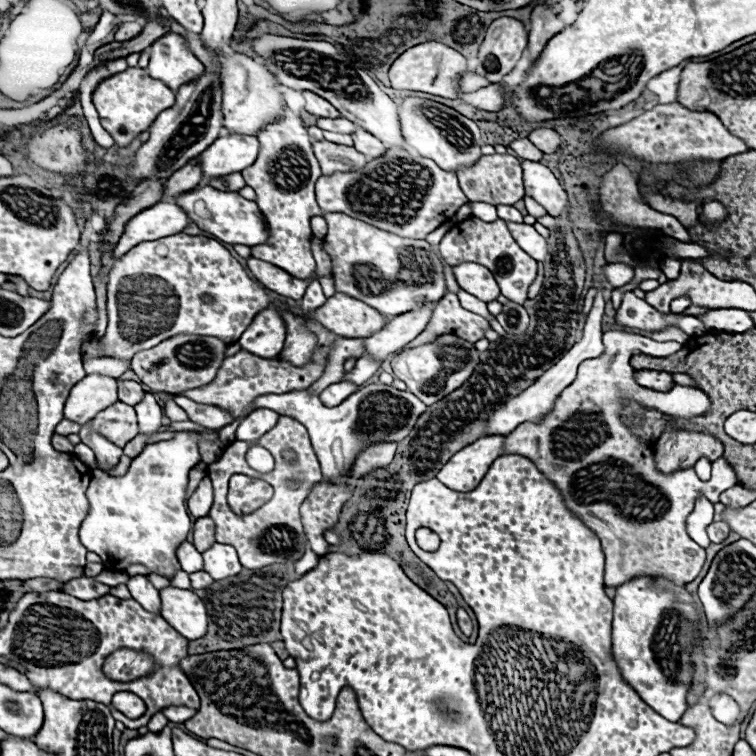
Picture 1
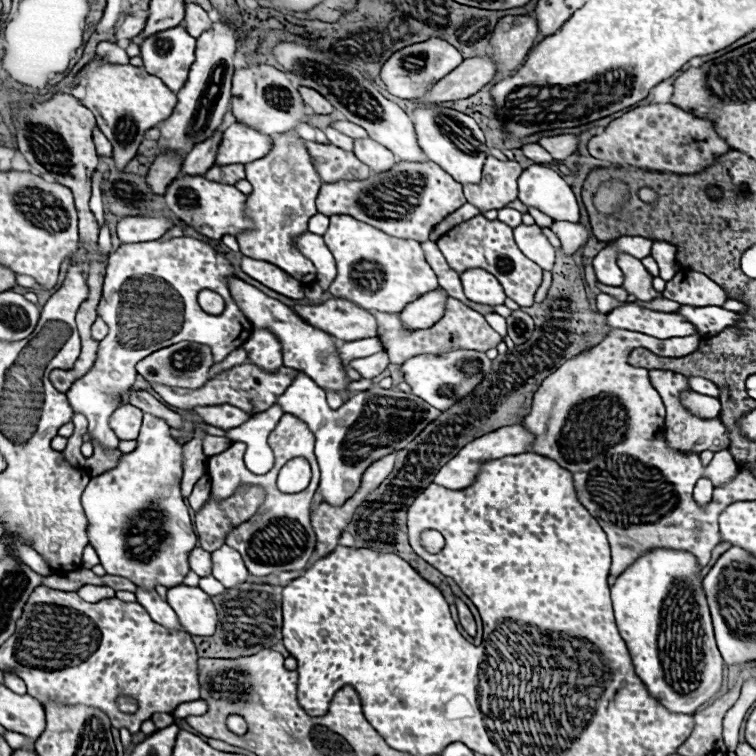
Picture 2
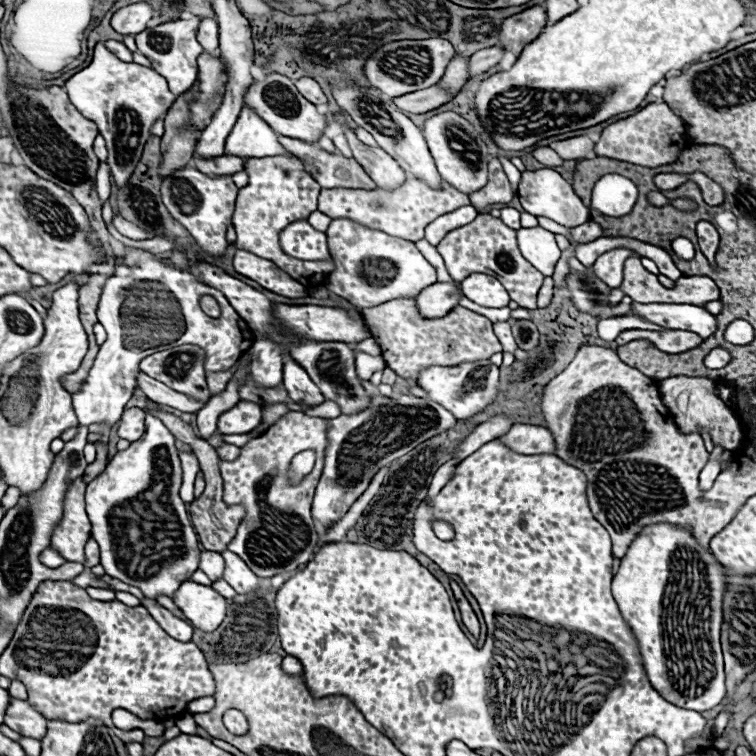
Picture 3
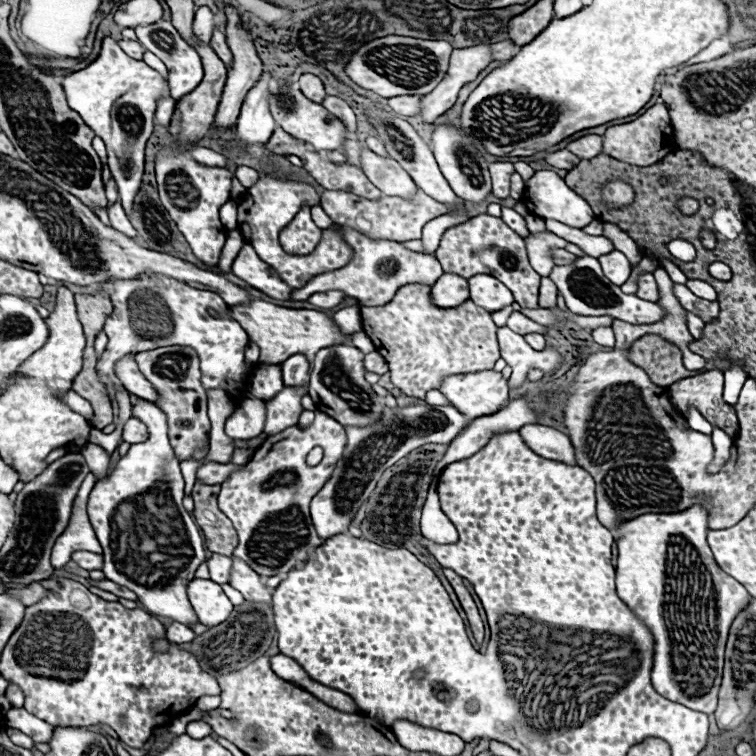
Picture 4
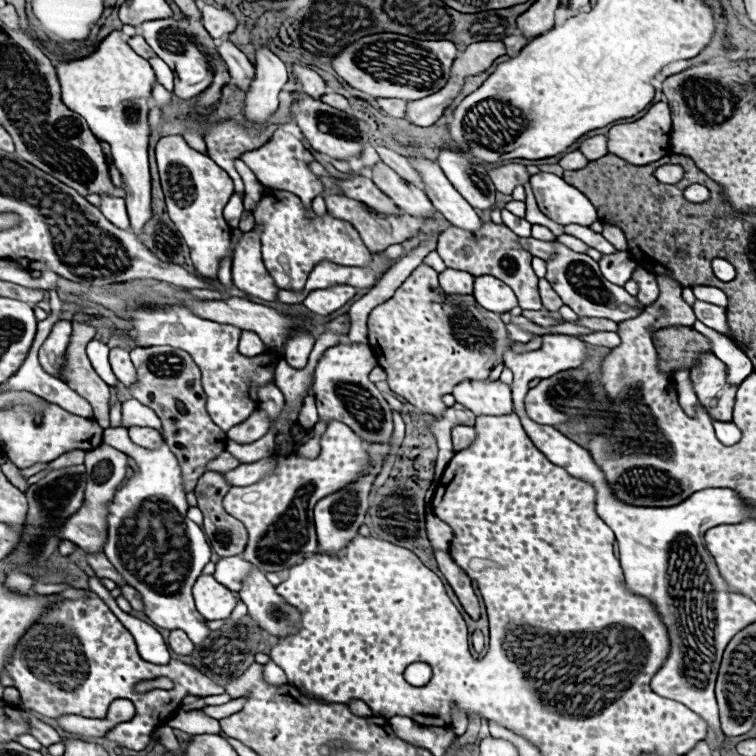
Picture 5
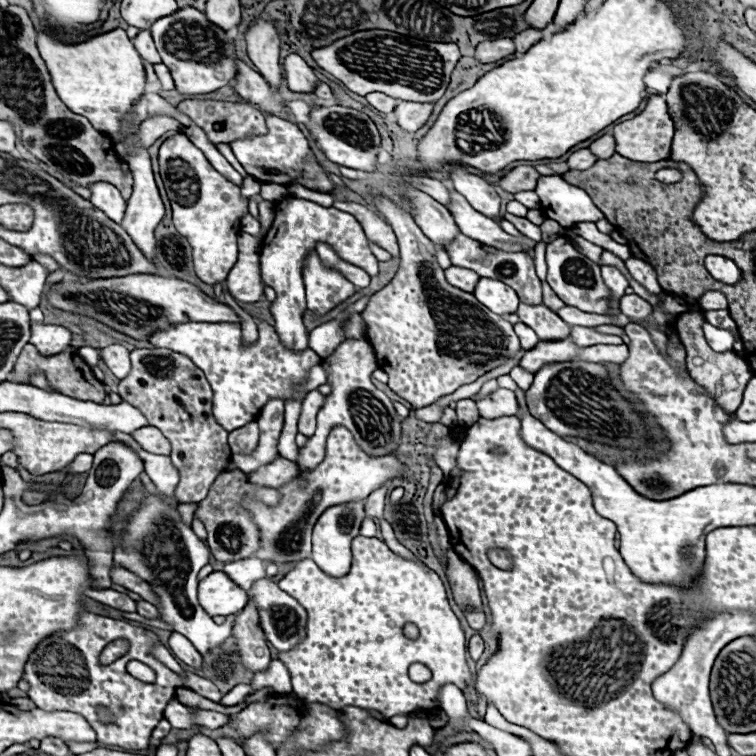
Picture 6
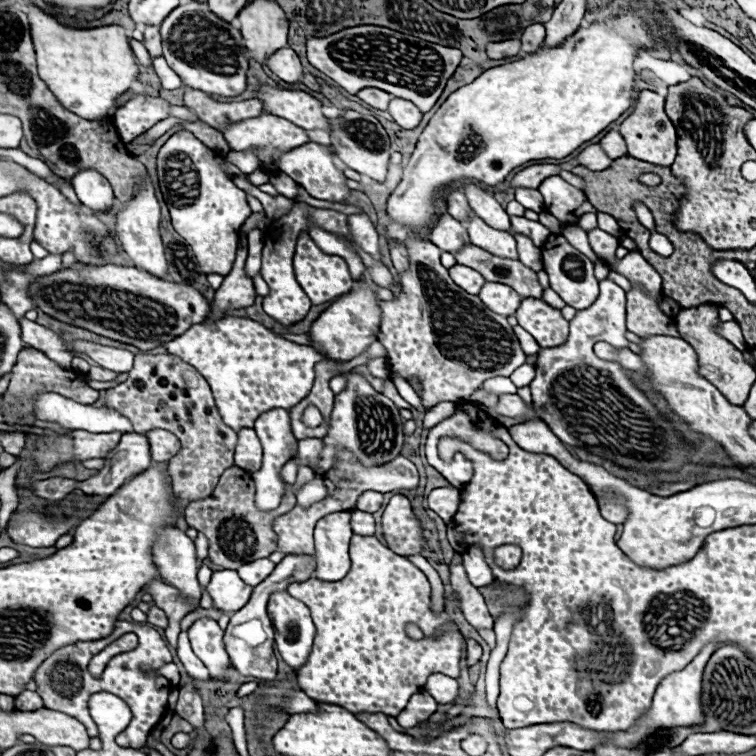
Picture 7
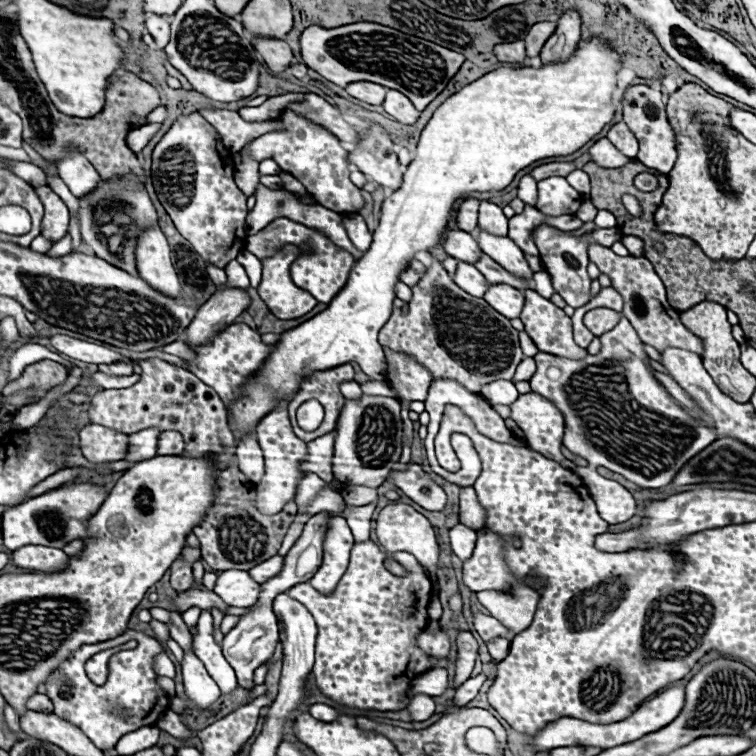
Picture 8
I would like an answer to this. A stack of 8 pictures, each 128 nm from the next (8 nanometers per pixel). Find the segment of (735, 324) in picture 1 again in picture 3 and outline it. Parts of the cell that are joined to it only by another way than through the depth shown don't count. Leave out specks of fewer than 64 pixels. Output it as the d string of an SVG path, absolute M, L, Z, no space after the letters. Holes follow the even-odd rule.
M632 302L632 312L664 328L690 330L690 332L700 334L702 338L708 338L712 332L716 332L716 316L710 314L706 308L694 306L694 304L660 304L660 302L638 304L638 302Z

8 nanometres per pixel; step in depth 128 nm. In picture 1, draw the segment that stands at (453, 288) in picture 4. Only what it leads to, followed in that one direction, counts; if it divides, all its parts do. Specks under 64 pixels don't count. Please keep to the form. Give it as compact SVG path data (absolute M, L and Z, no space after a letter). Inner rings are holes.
M422 306L420 310L392 318L380 332L364 338L366 356L384 362L390 354L404 348L426 328L430 314L432 314L432 306Z

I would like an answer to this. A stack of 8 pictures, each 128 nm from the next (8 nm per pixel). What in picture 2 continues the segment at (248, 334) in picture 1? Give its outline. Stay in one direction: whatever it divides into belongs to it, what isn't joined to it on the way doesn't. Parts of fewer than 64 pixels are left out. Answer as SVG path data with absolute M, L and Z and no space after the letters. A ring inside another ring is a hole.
M252 330L252 336L242 346L248 352L250 362L266 372L274 372L282 366L282 344L270 330Z

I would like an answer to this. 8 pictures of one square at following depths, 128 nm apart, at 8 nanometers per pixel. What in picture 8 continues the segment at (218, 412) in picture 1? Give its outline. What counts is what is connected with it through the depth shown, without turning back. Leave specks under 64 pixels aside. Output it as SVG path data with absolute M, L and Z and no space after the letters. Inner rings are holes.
M254 434L242 436L236 448L236 466L248 476L250 482L258 484L264 476L264 458Z

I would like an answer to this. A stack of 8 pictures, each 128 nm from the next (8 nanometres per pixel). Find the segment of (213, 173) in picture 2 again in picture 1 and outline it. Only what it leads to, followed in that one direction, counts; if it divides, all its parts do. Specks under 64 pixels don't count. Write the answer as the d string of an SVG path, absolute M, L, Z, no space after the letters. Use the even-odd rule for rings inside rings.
M230 174L230 176L222 176L222 178L214 178L210 180L208 184L212 184L212 188L220 188L220 190L230 190L230 192L238 192L242 190L246 184L244 184L244 178L240 174Z

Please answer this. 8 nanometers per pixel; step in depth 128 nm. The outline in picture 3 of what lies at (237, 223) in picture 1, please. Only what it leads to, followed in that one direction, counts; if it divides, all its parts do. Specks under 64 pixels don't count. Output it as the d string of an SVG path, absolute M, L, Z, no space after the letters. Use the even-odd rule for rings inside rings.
M180 168L174 174L162 180L162 200L168 212L194 236L198 246L212 256L220 256L228 242L226 242L226 226L232 220L234 204L236 204L238 188L234 186L230 176L210 178L196 168Z

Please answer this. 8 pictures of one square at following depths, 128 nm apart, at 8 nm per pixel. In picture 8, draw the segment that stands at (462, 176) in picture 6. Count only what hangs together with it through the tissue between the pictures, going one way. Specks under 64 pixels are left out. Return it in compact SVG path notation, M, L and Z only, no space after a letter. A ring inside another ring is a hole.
M480 200L480 210L478 210L478 226L490 234L504 236L508 232L508 218L504 216L502 208L488 202Z

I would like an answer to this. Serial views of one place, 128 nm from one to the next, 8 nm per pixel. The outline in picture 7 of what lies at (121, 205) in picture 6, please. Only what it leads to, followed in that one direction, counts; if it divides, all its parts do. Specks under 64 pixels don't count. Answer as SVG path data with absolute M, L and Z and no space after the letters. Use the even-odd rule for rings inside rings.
M82 170L70 182L84 206L88 206L96 212L110 212L116 206L112 186L98 172Z

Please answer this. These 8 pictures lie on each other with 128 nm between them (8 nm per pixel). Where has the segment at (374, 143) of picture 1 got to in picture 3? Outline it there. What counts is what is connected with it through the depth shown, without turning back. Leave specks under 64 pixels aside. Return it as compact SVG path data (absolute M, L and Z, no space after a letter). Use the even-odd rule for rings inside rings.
M346 124L342 126L348 138L348 144L352 148L352 154L356 158L356 162L368 172L368 176L376 182L376 186L380 188L398 188L404 182L404 170L396 164L396 160L392 160L392 156L388 156L382 148L372 148L362 144L356 134L352 132L352 128L348 128Z

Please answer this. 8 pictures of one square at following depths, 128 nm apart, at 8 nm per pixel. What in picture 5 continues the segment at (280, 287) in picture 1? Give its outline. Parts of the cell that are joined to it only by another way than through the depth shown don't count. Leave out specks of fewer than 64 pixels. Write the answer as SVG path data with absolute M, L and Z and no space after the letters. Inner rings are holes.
M258 230L246 232L240 238L232 260L232 282L250 296L276 300L280 288L274 286L274 280L268 276L268 270L262 264Z

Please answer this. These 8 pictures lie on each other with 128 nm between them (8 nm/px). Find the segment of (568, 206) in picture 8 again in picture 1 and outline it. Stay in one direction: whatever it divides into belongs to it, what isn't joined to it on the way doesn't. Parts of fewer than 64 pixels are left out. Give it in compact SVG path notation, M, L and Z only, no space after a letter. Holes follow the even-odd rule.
M522 160L522 170L526 196L532 196L538 204L542 204L550 216L560 216L568 210L568 196L564 188L544 164Z

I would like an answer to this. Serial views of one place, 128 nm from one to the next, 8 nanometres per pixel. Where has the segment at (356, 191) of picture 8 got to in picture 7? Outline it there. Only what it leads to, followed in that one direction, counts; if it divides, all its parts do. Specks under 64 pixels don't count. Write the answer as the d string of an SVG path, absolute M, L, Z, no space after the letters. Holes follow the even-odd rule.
M308 142L280 156L280 172L294 178L318 200L346 202L350 194L346 176L332 164L332 152L316 142ZM230 152L228 162L238 166L244 174L254 172L258 168L258 164L260 164L260 160L258 160L258 156L254 152Z

